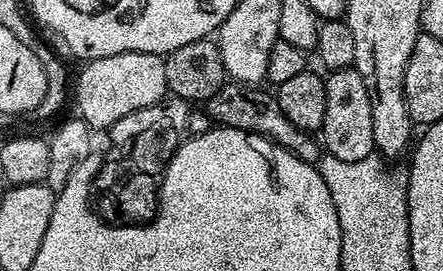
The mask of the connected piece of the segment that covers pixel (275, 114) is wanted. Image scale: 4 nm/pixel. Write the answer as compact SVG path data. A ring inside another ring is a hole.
M224 82L221 90L205 101L205 111L216 125L225 128L236 128L242 132L252 132L265 139L280 144L289 154L301 158L301 162L318 165L320 158L325 154L325 149L312 133L301 130L285 118L281 106L275 101L274 95L259 86L241 84L238 82Z

